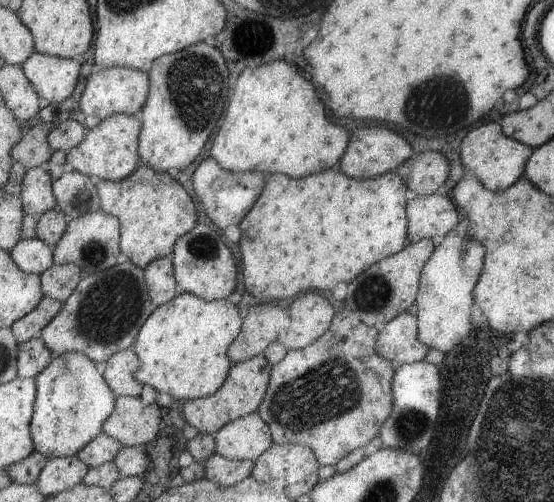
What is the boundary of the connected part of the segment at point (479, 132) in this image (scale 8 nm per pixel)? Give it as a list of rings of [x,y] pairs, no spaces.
[[[488,121],[466,133],[460,143],[460,162],[486,190],[502,190],[523,174],[525,162],[533,147],[506,136],[499,121]]]

